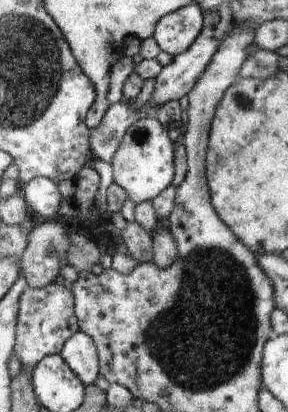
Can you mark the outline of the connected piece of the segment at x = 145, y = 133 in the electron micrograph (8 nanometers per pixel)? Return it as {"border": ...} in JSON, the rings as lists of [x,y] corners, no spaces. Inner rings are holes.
{"border":[[[155,115],[136,120],[123,134],[112,159],[113,182],[119,184],[134,204],[152,201],[174,181],[174,144]]]}

